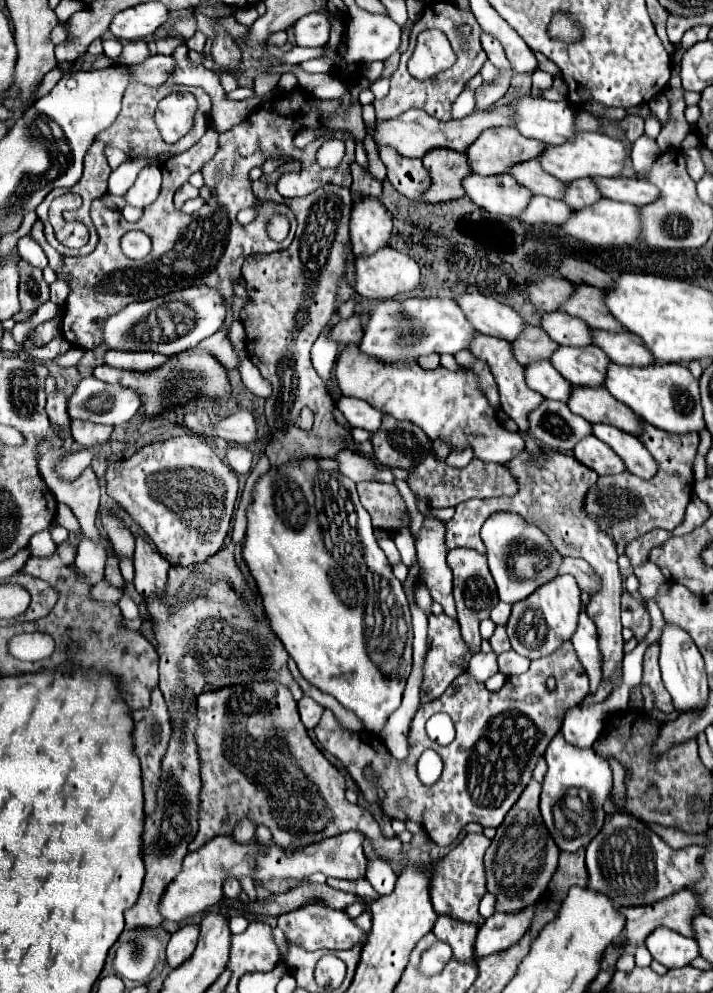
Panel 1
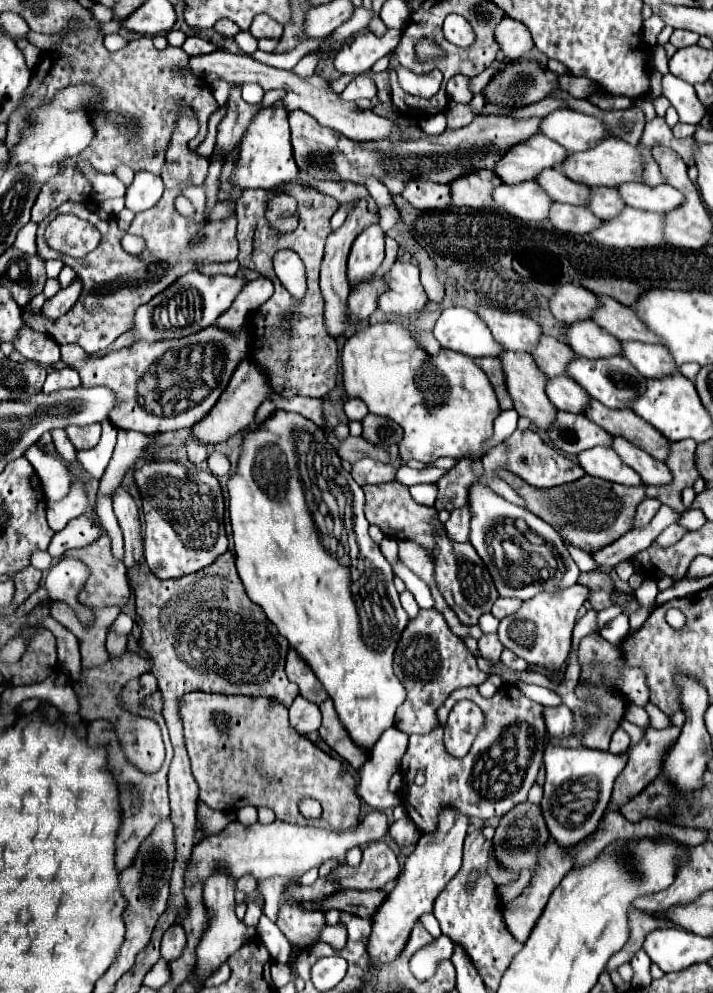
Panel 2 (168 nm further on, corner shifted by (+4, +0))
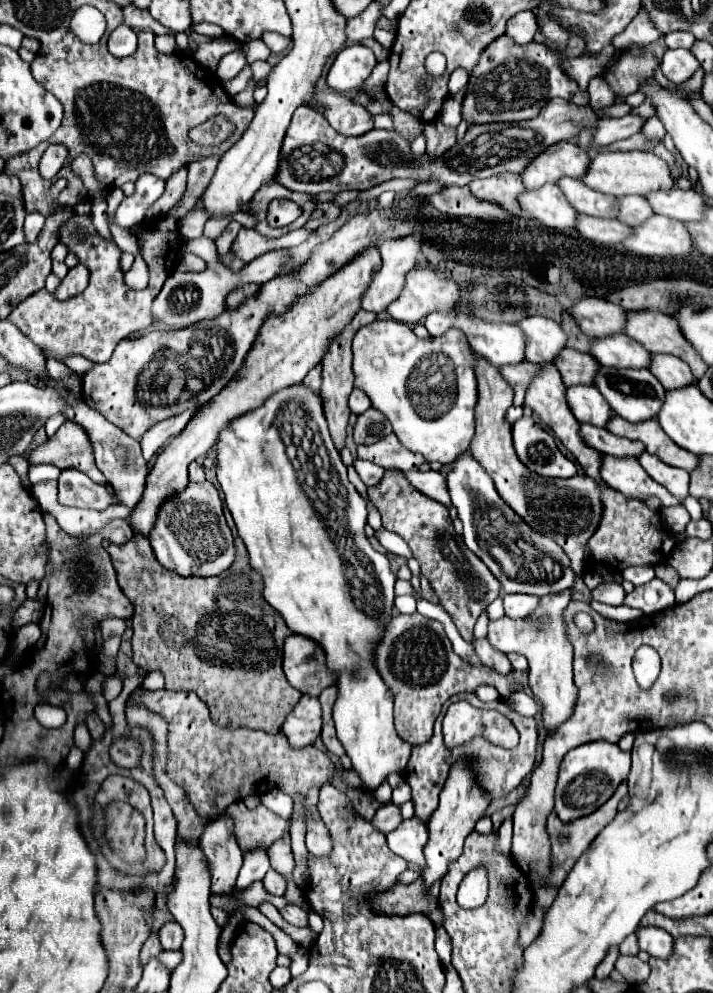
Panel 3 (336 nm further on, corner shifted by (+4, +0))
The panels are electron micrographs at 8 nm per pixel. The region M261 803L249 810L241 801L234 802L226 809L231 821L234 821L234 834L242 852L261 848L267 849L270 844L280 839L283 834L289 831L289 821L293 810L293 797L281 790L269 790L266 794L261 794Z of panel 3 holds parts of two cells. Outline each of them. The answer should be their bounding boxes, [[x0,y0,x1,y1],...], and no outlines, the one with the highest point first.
[[259,790,293,821],[226,801,289,853]]

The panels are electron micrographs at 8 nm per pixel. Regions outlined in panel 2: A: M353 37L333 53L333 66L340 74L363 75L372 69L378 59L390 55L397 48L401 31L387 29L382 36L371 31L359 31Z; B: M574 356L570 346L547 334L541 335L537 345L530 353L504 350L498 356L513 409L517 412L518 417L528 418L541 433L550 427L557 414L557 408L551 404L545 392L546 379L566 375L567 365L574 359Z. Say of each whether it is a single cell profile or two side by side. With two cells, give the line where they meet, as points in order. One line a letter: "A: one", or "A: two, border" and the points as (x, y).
A: one
B: two, border (530, 353), (537, 367), (547, 377)

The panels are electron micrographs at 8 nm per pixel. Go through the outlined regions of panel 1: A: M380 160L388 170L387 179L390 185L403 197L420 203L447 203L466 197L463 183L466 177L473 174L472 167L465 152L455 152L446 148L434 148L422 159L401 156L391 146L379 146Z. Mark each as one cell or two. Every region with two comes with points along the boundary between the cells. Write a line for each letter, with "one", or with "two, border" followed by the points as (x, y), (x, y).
A: two, border (421, 159), (431, 181), (430, 186), (424, 193), (424, 198), (427, 202)

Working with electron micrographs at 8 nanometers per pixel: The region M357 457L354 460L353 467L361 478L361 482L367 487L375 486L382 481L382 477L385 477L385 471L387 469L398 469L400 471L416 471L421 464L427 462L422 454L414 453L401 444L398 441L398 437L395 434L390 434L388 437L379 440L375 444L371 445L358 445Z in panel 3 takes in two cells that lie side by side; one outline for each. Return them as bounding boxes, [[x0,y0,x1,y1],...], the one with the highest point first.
[[357,433,427,471],[353,459,385,487]]

